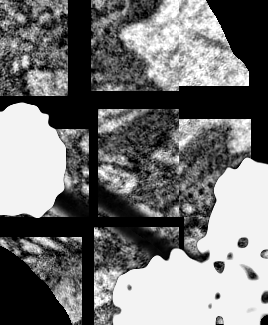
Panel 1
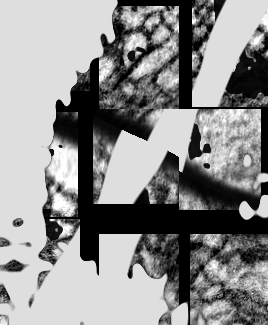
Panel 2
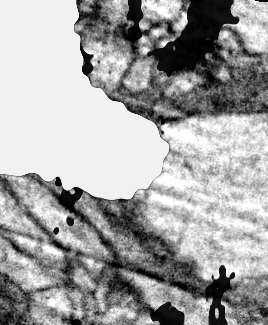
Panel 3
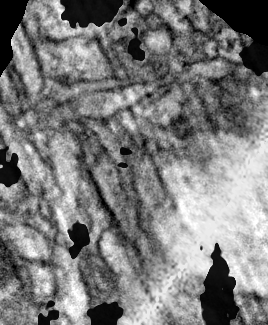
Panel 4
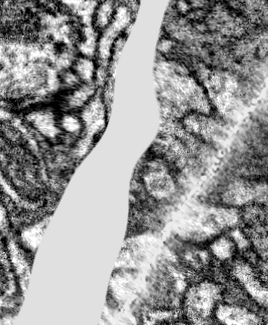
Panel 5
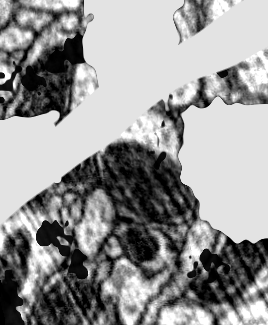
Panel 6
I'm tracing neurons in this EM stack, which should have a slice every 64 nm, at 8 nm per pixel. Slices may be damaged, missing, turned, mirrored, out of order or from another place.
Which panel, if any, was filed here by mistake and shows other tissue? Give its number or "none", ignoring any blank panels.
6

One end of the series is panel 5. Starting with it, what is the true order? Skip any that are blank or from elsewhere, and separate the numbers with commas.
5, 1, 4, 2, 3

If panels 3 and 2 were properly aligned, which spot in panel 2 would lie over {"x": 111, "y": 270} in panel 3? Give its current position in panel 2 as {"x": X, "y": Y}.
{"x": 173, "y": 247}

